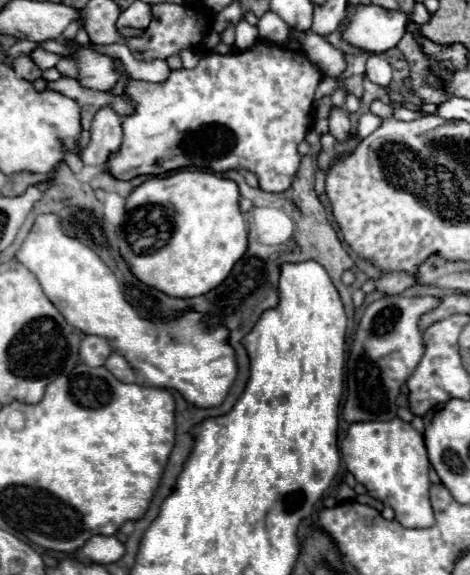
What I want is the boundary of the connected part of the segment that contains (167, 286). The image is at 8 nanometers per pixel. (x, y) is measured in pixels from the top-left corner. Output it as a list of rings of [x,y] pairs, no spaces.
[[[182,169],[168,177],[152,177],[126,197],[126,211],[128,217],[118,233],[122,239],[120,255],[142,283],[170,297],[198,297],[216,289],[228,277],[232,265],[244,255],[244,249],[248,249],[248,227],[240,211],[240,189],[236,181],[212,171]]]

